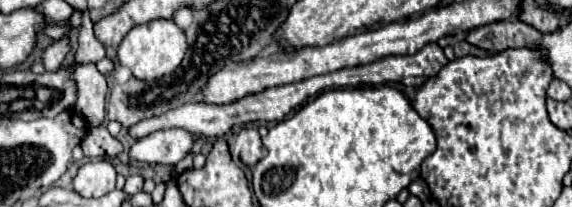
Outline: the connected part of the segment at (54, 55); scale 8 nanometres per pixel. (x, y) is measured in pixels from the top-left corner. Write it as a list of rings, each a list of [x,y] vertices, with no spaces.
[[[69,34],[61,36],[59,40],[55,40],[51,46],[47,46],[43,50],[43,66],[45,70],[57,70],[61,66],[61,62],[65,60],[67,52],[71,52],[71,38]]]

